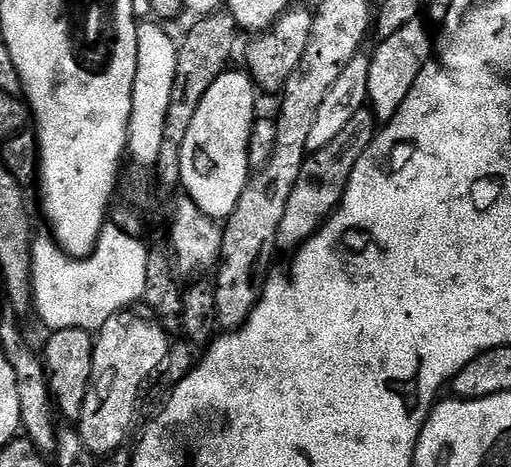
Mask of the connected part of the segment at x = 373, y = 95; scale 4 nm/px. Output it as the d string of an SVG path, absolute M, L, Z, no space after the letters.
M417 19L409 22L409 26L401 26L397 34L379 40L379 49L370 53L368 103L378 121L389 122L395 116L401 103L408 97L409 90L416 84L418 75L423 72L424 66L432 63L433 32L431 36L432 29L423 23L422 19Z

